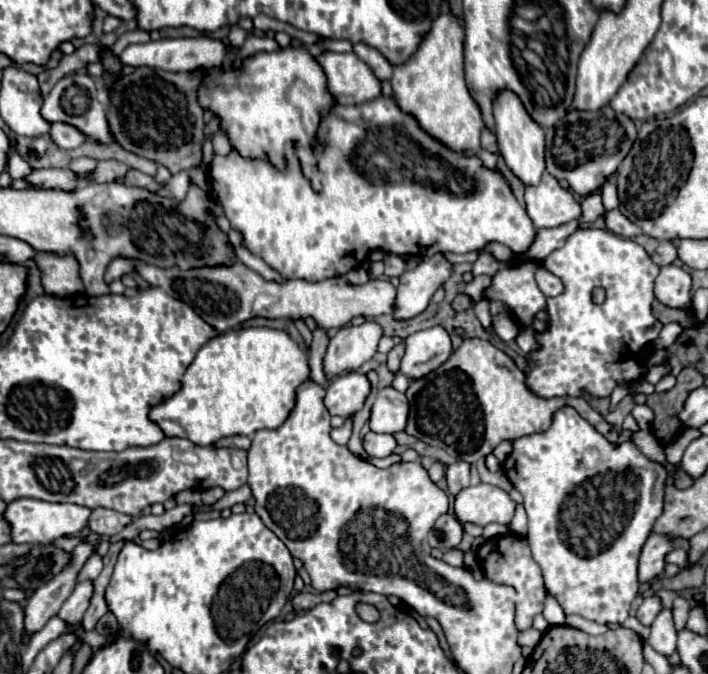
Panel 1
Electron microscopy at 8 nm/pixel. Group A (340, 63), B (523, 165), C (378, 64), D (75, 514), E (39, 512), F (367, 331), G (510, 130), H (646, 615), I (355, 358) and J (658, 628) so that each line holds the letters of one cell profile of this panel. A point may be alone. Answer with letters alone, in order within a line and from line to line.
A
B G
C
D E
F I
H
J

